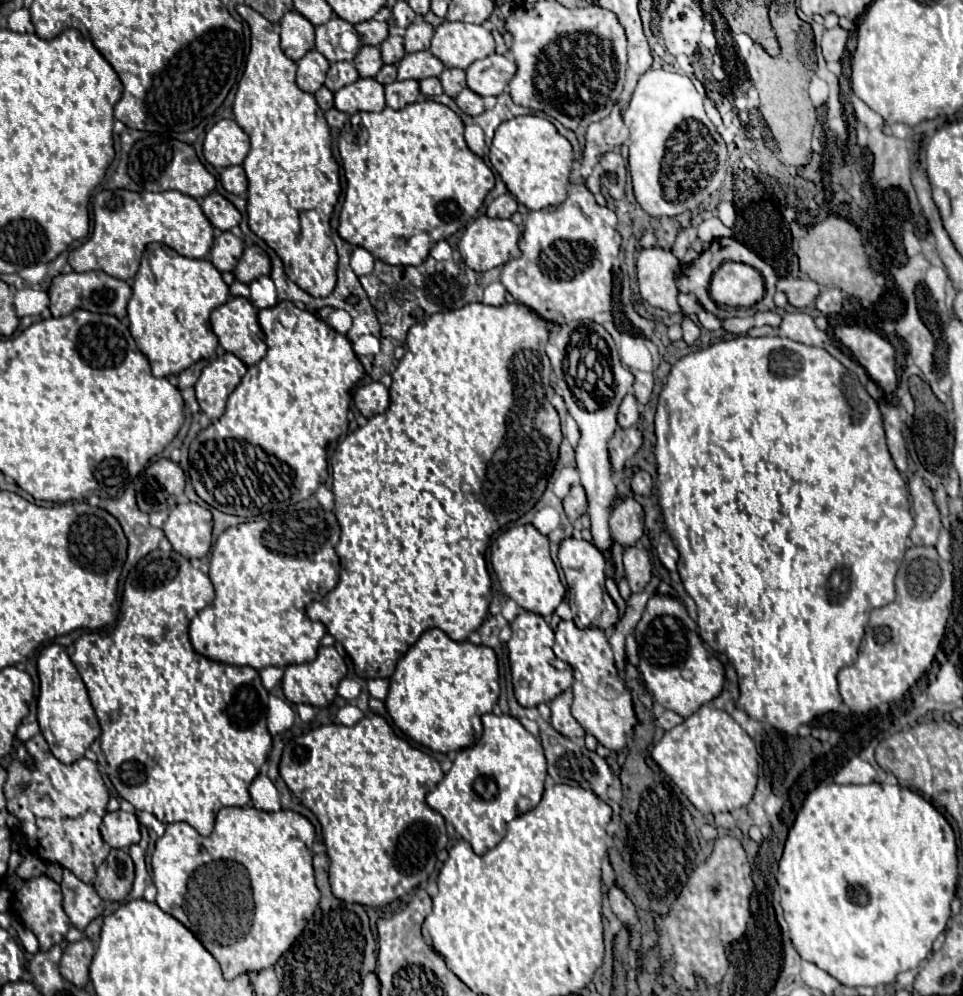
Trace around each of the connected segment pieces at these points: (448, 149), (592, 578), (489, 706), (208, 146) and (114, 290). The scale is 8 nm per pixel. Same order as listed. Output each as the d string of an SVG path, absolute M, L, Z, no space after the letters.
M424 100L424 102L408 104L402 110L384 108L382 112L360 112L360 118L362 118L362 134L366 134L366 138L360 140L358 136L352 136L350 138L352 144L350 144L346 140L346 126L340 134L340 156L344 160L344 174L346 174L348 188L346 188L346 200L344 200L344 206L342 206L339 216L338 234L340 234L340 238L350 242L352 246L366 248L374 258L380 258L386 264L392 264L392 266L420 266L428 258L428 252L436 242L446 240L452 234L456 234L478 212L478 208L482 206L486 194L494 188L494 174L486 166L486 162L480 156L476 156L468 148L468 144L464 142L464 124L462 124L460 116L444 104L438 104L434 100Z
M566 538L560 544L558 552L566 582L568 582L568 602L574 614L574 624L578 628L600 628L608 630L614 628L618 622L618 608L604 592L604 578L606 578L606 560L600 550L588 544L582 538Z
M430 628L396 664L396 670L390 676L386 708L394 724L412 740L424 744L434 752L456 752L472 746L482 736L481 717L492 712L494 704L498 702L498 678L498 660L492 648L472 644L468 640L454 642L440 628Z
M234 120L216 122L204 138L204 158L214 168L242 164L248 150L250 138Z
M70 272L70 274L58 274L52 278L52 286L48 290L50 296L50 312L54 318L70 314L76 308L84 308L90 312L100 312L100 314L112 314L120 320L126 318L126 304L132 296L132 288L128 282L112 278L106 272Z

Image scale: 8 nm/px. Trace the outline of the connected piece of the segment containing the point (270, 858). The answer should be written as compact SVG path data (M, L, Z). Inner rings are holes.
M254 806L222 808L216 814L216 824L208 838L198 836L186 822L166 824L166 832L158 838L152 854L154 886L158 888L156 904L194 932L204 948L220 962L226 980L270 968L302 934L318 906L320 892L312 868L314 838L316 830L306 816L294 810L264 812Z

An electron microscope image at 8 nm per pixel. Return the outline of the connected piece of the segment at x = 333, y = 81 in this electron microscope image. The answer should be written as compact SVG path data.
M334 62L330 64L330 70L328 70L328 76L326 76L326 88L336 92L352 82L356 82L360 78L358 70L354 68L352 62Z

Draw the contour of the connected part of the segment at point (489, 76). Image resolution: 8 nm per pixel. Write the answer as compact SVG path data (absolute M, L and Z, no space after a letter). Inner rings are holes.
M490 54L476 60L466 70L468 88L480 96L500 96L512 76L516 74L516 64L500 54Z

